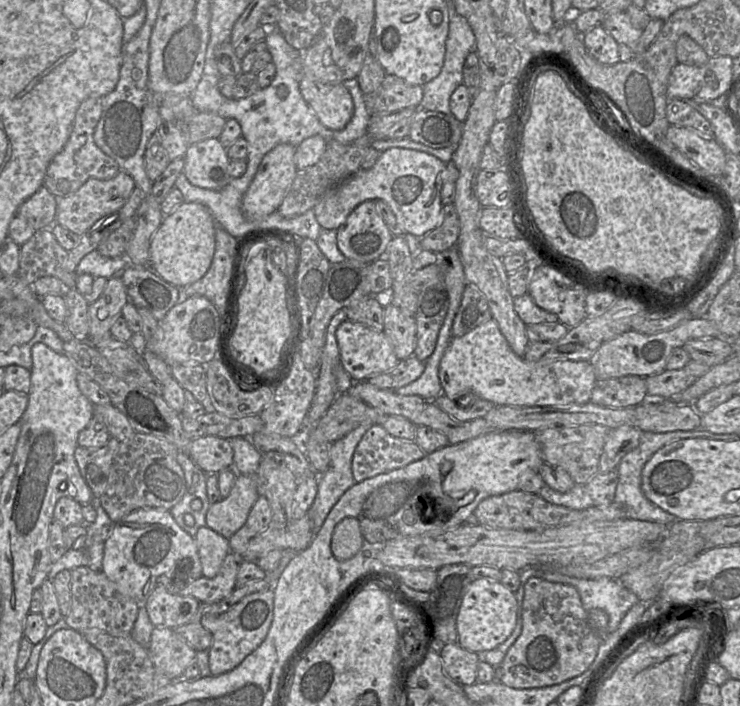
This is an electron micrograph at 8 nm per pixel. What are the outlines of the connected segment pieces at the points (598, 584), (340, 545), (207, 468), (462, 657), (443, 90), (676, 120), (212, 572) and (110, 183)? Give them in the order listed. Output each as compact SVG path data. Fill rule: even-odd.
M530 567L521 571L522 583L523 577L529 576L574 587L578 591L582 605L587 612L598 608L608 613L608 633L617 630L627 611L640 601L618 579L607 577L575 578L543 567Z
M348 517L334 528L331 538L331 552L338 560L352 558L363 544L363 535L358 519Z
M203 436L191 441L189 455L205 474L216 474L233 467L229 439Z
M450 643L440 652L446 674L456 683L465 686L477 682L477 671L480 655L461 647L458 643Z
M450 6L449 32L446 40L444 63L437 77L422 85L423 98L418 105L419 109L432 110L444 114L450 113L450 97L454 90L463 82L463 66L468 54L474 51L476 39L468 21L456 14Z
M669 100L666 107L666 118L672 126L689 128L705 139L714 139L711 123L688 101Z
M206 526L198 528L193 537L198 548L202 576L214 577L230 553L228 539Z
M120 171L114 178L108 180L91 178L76 192L63 197L56 197L55 223L79 235L91 231L97 222L120 210L135 188L135 181L124 171Z

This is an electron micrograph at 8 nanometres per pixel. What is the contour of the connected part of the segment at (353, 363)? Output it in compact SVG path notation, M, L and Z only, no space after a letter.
M347 319L337 327L335 335L340 363L354 382L364 381L375 374L387 372L399 362L390 339L382 330L371 329Z

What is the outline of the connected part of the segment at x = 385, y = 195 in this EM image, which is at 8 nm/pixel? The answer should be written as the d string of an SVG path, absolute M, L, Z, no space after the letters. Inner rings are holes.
M394 147L381 152L376 163L367 169L359 169L356 173L342 180L329 189L319 203L313 207L316 219L323 229L337 229L343 225L349 214L361 203L368 200L383 202L394 214L396 223L409 234L422 237L437 228L443 221L443 203L441 189L445 182L447 163L428 153Z

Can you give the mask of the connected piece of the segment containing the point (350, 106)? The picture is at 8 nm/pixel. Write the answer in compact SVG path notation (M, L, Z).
M306 76L299 87L305 101L327 128L342 130L351 121L355 104L349 87L314 82Z

